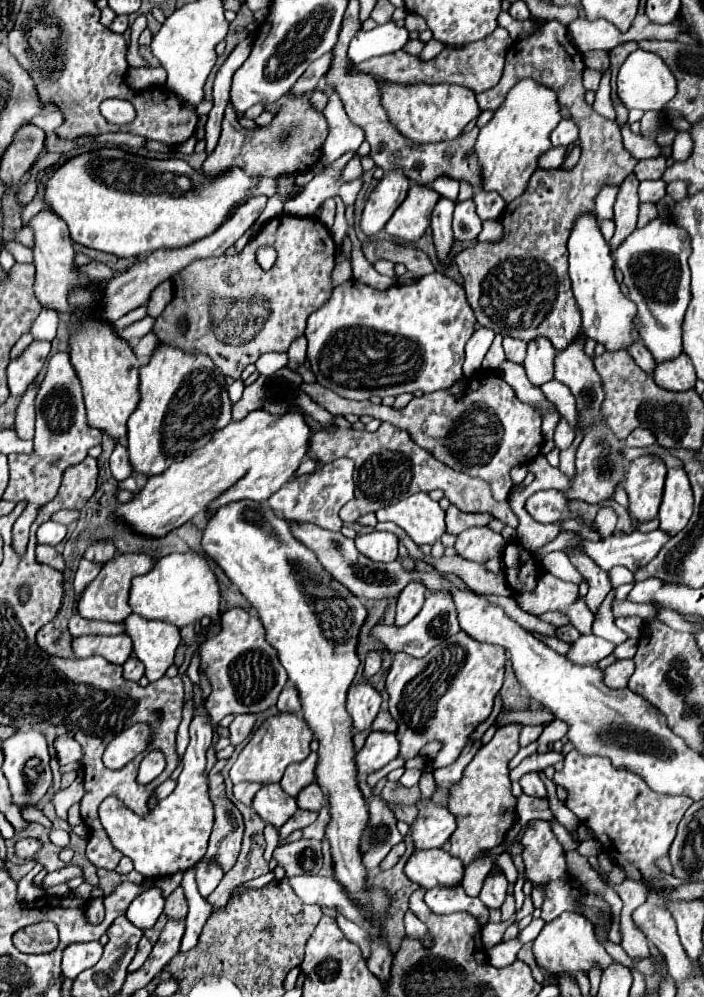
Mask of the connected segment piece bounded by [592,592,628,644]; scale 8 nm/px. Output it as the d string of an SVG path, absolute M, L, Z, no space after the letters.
M610 592L610 594L606 596L606 600L602 602L602 608L600 608L600 612L596 614L596 620L594 620L592 630L594 630L594 634L600 636L600 638L606 638L606 640L610 640L610 642L614 642L614 644L622 644L622 642L628 640L628 636L626 636L620 628L614 626L614 616L612 616L612 612L610 612L610 602L612 602L612 598L614 598L614 594Z

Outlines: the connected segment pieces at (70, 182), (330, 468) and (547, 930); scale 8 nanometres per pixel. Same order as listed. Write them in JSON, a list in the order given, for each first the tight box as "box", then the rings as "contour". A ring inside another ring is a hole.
[{"box":[44,148,278,258],"contour":[[[98,148],[98,150],[92,150],[92,152],[84,152],[84,154],[78,154],[74,158],[68,158],[62,166],[56,168],[56,172],[50,174],[50,178],[46,180],[44,184],[44,208],[54,212],[56,216],[60,216],[68,228],[70,228],[70,236],[76,244],[82,244],[86,248],[94,248],[94,250],[100,250],[100,252],[108,252],[108,254],[114,254],[114,256],[122,256],[122,258],[132,258],[132,256],[140,256],[140,254],[150,254],[154,250],[172,250],[172,248],[182,248],[182,246],[188,246],[204,236],[210,236],[228,216],[228,212],[242,204],[246,198],[252,198],[252,196],[258,196],[258,194],[266,194],[266,196],[274,196],[278,192],[278,182],[274,178],[266,178],[266,180],[250,180],[250,176],[246,176],[246,172],[242,172],[240,168],[232,168],[224,174],[220,174],[218,178],[206,178],[200,170],[194,170],[188,166],[188,162],[184,160],[150,160],[150,158],[142,158],[138,154],[130,154],[130,152],[124,152],[120,148]]]},{"box":[268,458,354,532],"contour":[[[338,458],[334,462],[320,466],[312,474],[286,482],[276,494],[270,496],[268,504],[272,510],[276,510],[288,522],[298,522],[298,524],[310,522],[310,524],[318,524],[320,528],[338,532],[342,528],[342,520],[340,520],[338,512],[354,496],[352,472],[354,472],[354,462],[350,458]]]},{"box":[532,912,614,976],"contour":[[[564,912],[556,920],[548,922],[542,928],[542,932],[538,934],[538,938],[534,940],[532,952],[534,952],[536,964],[544,970],[544,974],[550,974],[550,976],[576,974],[576,972],[588,974],[594,966],[598,966],[600,970],[606,970],[610,964],[614,964],[610,954],[596,940],[594,926],[586,918],[582,918],[574,912]]]}]

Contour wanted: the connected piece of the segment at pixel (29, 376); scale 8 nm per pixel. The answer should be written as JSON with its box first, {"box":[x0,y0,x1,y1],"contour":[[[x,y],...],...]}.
{"box":[8,340,50,396],"contour":[[[32,340],[30,346],[8,366],[8,388],[12,396],[20,396],[26,392],[28,384],[40,374],[42,364],[50,354],[48,340]]]}

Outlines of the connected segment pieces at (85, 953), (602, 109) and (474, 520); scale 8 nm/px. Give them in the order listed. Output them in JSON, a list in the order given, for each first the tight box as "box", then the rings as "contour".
[{"box":[62,942,102,978],"contour":[[[82,942],[82,944],[70,944],[64,950],[62,958],[62,974],[66,978],[76,978],[80,972],[92,968],[102,956],[102,944],[100,942]]]},{"box":[594,74,616,120],"contour":[[[604,74],[604,76],[602,76],[602,82],[600,82],[600,88],[598,88],[598,92],[596,92],[594,110],[596,110],[598,114],[602,114],[604,118],[614,120],[614,118],[616,118],[616,110],[614,110],[614,106],[612,106],[610,92],[612,92],[612,88],[610,88],[610,74]]]},{"box":[446,506,492,536],"contour":[[[450,506],[446,512],[446,534],[458,536],[466,528],[486,526],[490,520],[492,518],[488,514],[466,514],[466,512],[460,512],[456,506]]]}]

